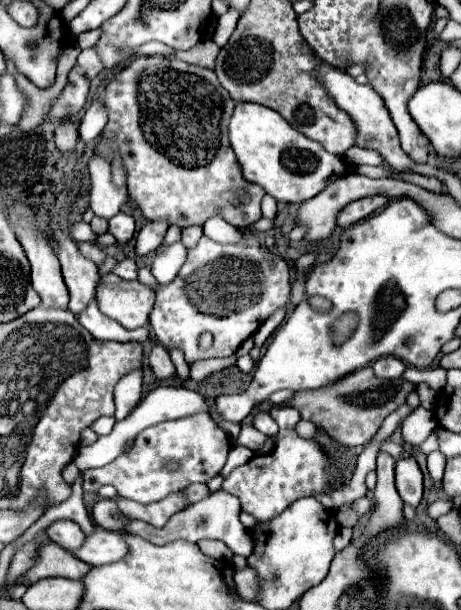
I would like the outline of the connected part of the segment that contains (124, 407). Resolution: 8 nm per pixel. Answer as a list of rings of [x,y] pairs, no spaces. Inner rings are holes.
[[[134,370],[126,374],[114,388],[115,418],[117,421],[123,420],[136,408],[136,404],[142,398],[142,372]]]

